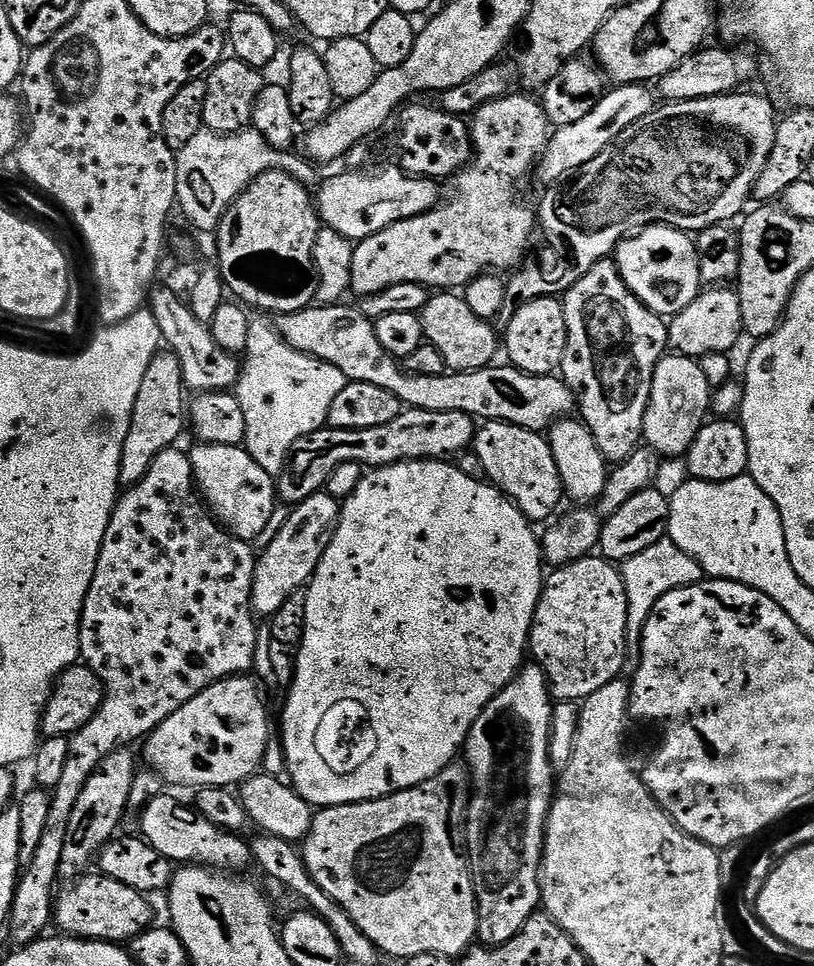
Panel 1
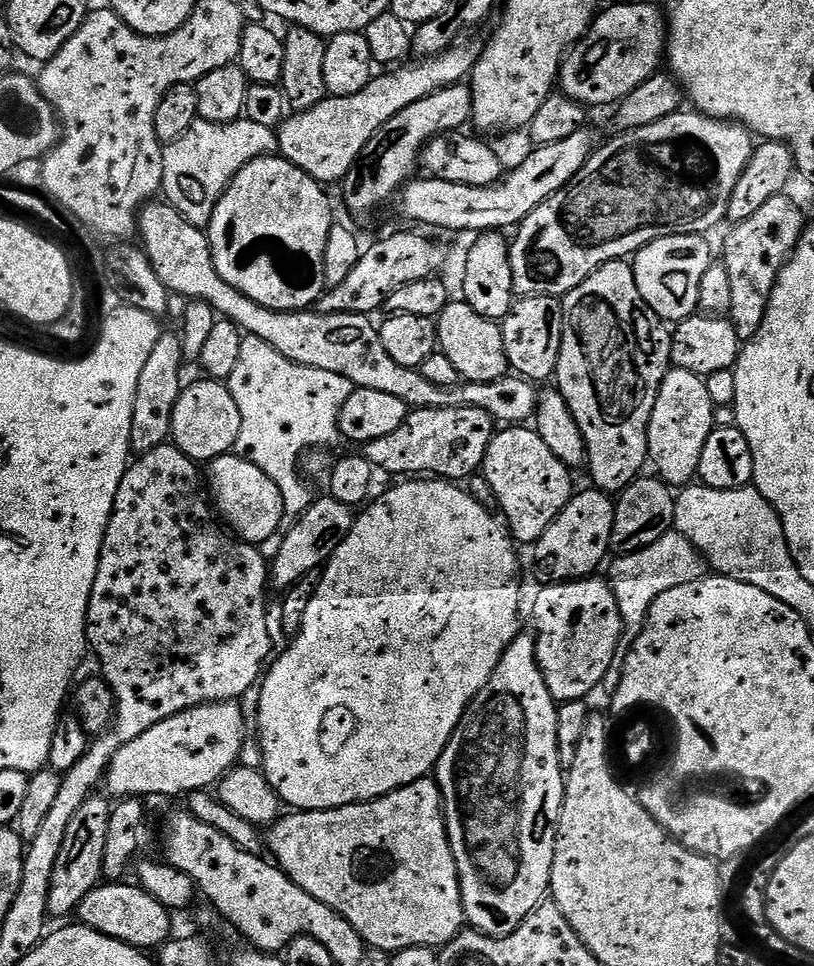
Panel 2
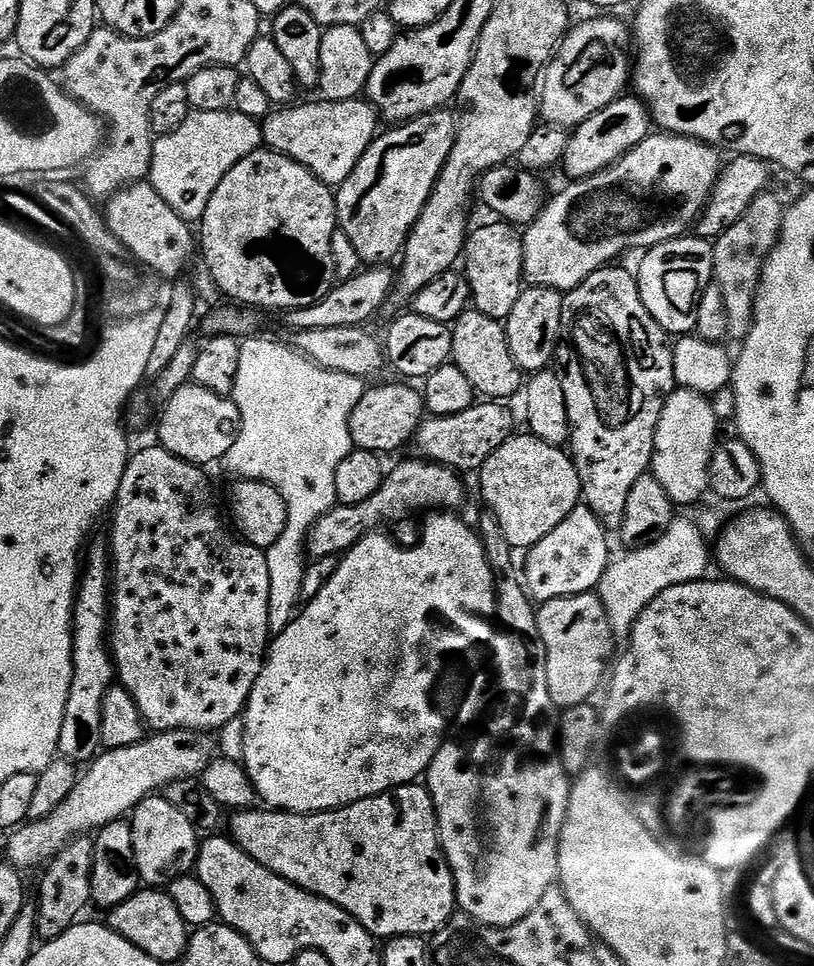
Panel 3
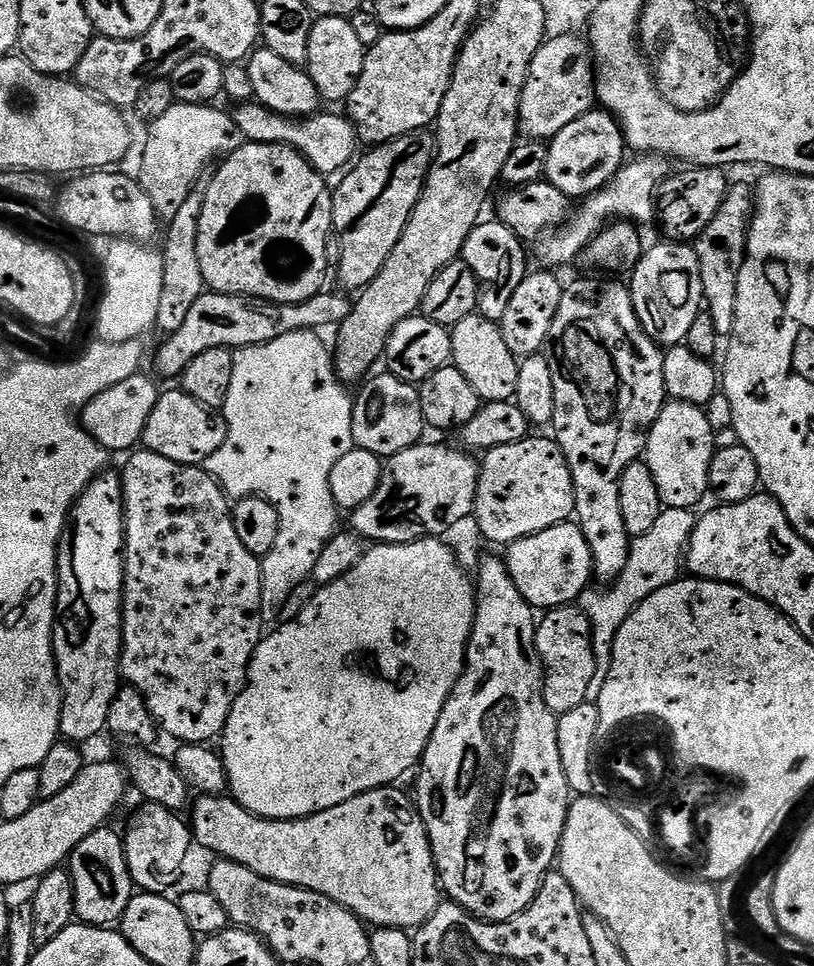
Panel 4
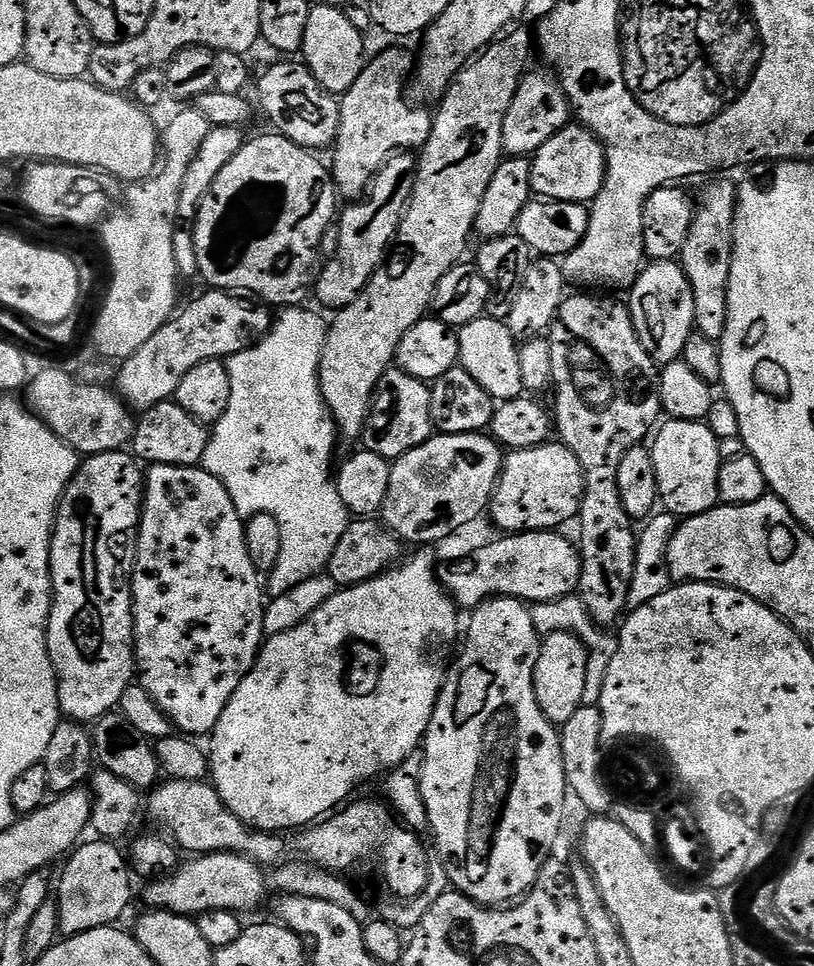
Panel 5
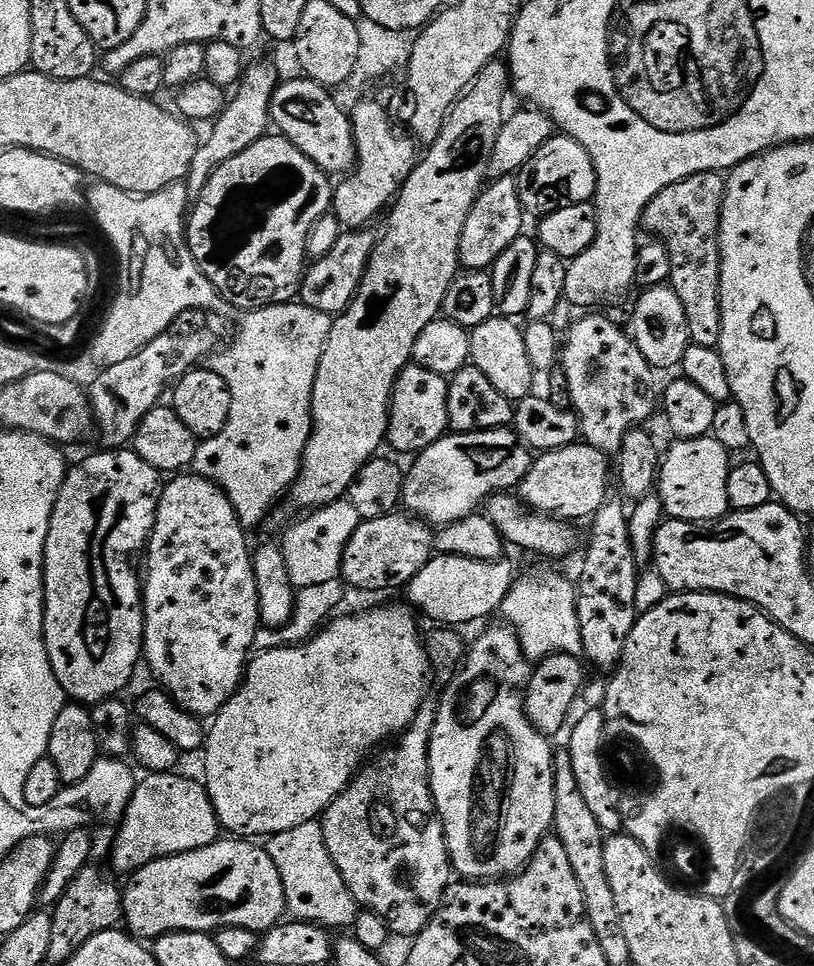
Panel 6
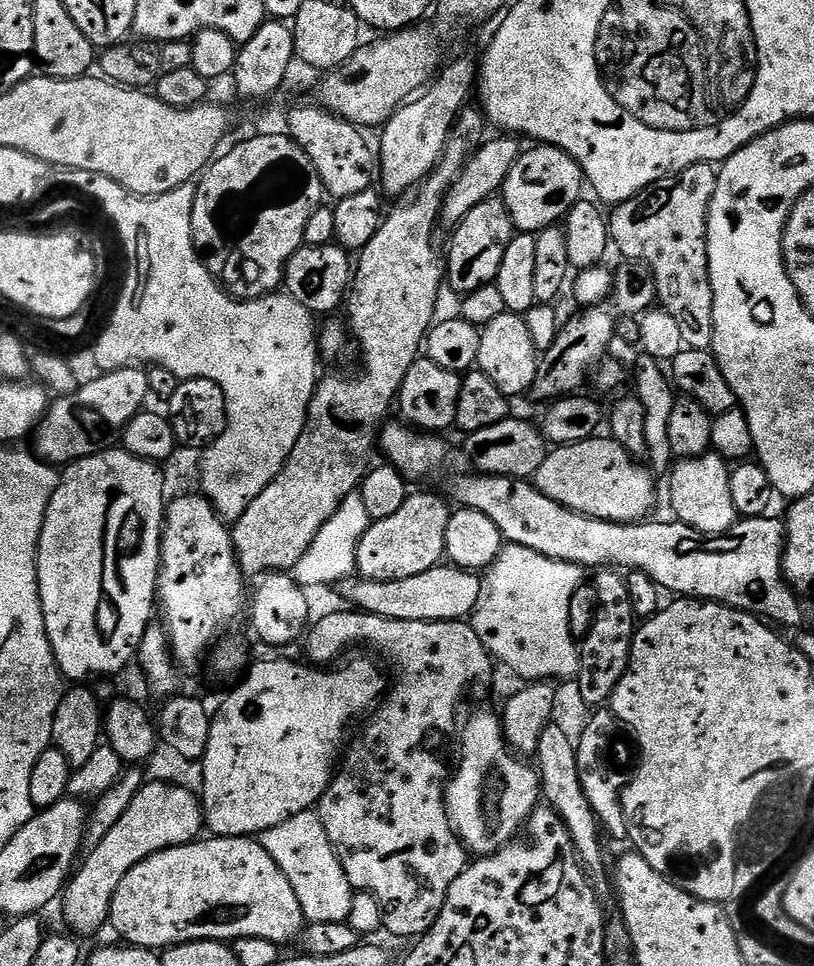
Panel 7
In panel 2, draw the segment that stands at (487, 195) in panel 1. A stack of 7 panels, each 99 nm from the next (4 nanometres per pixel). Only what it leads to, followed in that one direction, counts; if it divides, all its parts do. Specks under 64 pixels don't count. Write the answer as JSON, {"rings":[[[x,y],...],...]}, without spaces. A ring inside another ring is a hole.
{"rings":[[[396,232],[361,251],[357,265],[338,286],[328,288],[316,301],[315,311],[322,314],[358,314],[368,316],[383,309],[386,298],[410,282],[437,275],[444,264],[444,252],[432,240],[416,232]]]}

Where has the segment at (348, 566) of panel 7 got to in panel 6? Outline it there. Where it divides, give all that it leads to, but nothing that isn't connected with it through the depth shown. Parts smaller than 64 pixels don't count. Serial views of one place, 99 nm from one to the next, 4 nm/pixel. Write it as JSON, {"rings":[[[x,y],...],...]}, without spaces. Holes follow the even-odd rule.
{"rings":[[[347,502],[328,504],[305,516],[308,517],[298,521],[282,539],[286,570],[290,574],[293,588],[297,590],[306,586],[318,586],[340,576],[344,547],[346,542],[350,542],[350,534],[354,534],[361,521],[358,510],[354,510]]]}

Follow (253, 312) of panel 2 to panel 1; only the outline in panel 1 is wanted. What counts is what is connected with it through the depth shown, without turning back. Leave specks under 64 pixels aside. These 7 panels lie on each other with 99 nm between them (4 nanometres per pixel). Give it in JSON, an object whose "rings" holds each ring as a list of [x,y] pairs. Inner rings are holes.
{"rings":[[[341,302],[285,312],[275,317],[274,327],[294,350],[338,366],[349,382],[370,382],[370,386],[382,386],[382,390],[390,390],[400,399],[401,405],[408,408],[461,412],[480,422],[501,420],[538,433],[543,433],[557,420],[571,417],[577,411],[576,395],[556,374],[532,376],[511,366],[489,366],[473,372],[449,371],[442,376],[411,376],[404,371],[397,357],[382,350],[375,323],[366,319],[359,307],[347,308],[346,305]]]}

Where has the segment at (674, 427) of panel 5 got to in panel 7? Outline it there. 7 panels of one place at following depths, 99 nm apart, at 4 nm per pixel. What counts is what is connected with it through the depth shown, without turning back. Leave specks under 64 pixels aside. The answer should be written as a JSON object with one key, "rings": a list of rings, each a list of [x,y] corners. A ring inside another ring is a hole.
{"rings":[[[711,450],[702,456],[679,461],[671,469],[670,486],[674,511],[679,523],[690,526],[707,536],[720,536],[735,526],[738,513],[734,498],[730,498],[730,464]]]}

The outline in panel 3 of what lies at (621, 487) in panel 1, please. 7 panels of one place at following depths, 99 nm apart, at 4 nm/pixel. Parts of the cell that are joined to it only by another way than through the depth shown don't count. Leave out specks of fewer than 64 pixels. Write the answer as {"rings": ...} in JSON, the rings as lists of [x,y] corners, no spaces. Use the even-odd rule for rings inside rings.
{"rings":[[[586,506],[575,508],[542,542],[527,549],[525,560],[522,560],[522,579],[536,602],[566,598],[574,594],[586,594],[599,589],[602,574],[608,568],[609,529],[604,527],[594,510]]]}

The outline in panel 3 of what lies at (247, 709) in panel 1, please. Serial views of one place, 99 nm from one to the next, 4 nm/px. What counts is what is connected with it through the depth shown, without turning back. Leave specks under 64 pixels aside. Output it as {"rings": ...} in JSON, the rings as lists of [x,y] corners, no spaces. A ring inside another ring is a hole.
{"rings":[[[177,728],[175,732],[156,732],[134,746],[101,751],[83,769],[66,802],[46,818],[25,823],[9,835],[12,837],[8,840],[8,863],[17,870],[39,869],[76,837],[95,833],[110,822],[125,819],[144,799],[157,795],[170,782],[199,777],[217,755],[212,739],[207,732]]]}

